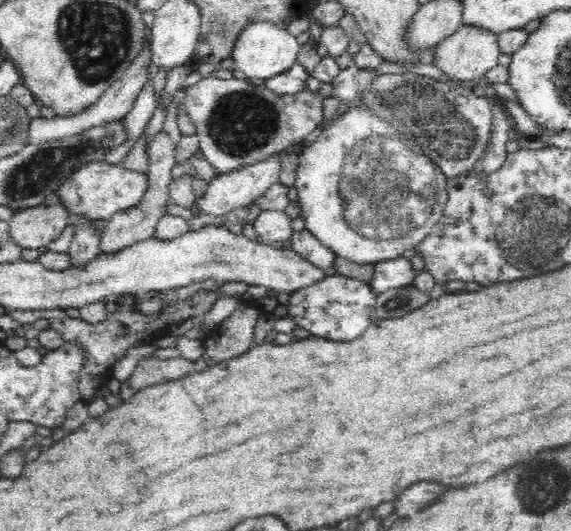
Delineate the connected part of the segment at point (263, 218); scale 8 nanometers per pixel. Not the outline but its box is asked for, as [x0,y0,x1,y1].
[253,211,294,245]

